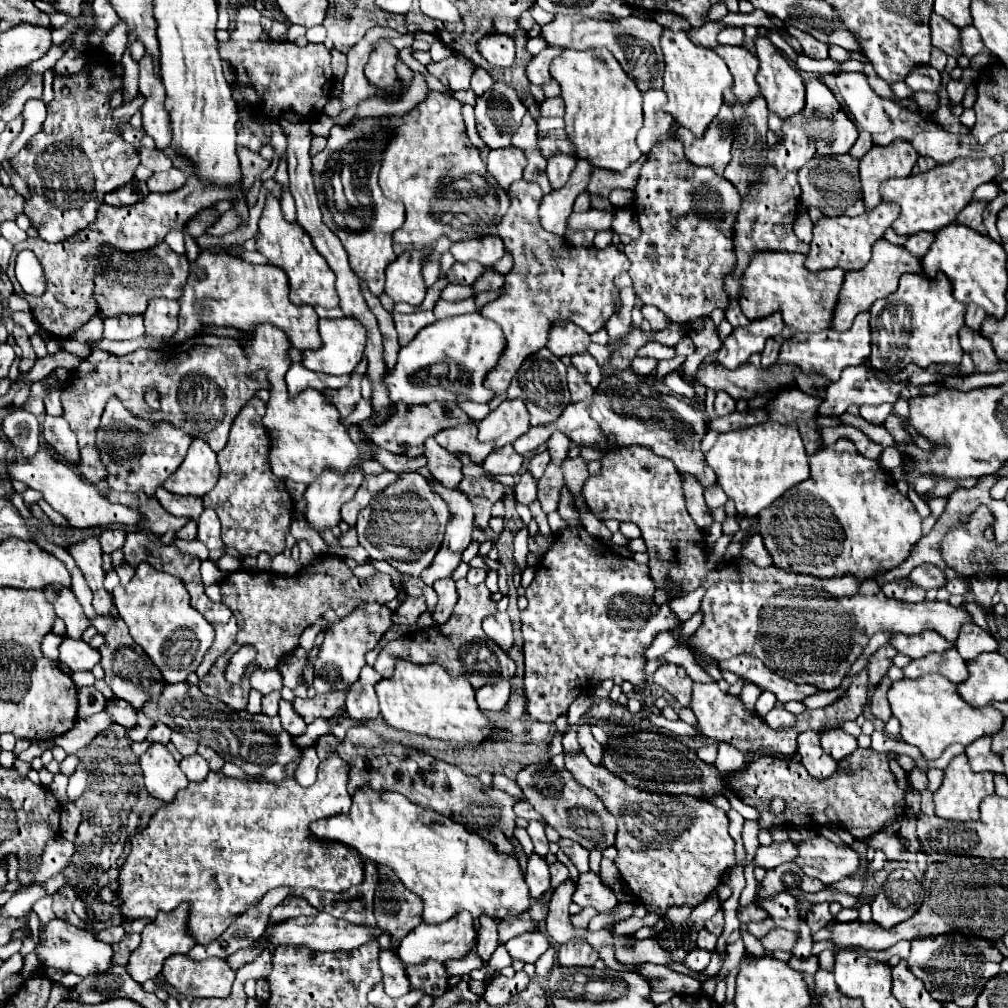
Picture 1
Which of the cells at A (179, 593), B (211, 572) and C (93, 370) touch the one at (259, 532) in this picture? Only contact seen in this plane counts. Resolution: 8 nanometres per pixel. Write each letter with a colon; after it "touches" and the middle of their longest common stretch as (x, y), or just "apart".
A: apart
B: apart
C: touches (232, 423)

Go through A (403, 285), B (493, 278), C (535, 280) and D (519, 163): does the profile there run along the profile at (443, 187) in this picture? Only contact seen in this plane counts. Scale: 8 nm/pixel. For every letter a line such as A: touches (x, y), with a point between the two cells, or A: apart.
A: touches (419, 247)
B: apart
C: touches (505, 213)
D: touches (493, 178)

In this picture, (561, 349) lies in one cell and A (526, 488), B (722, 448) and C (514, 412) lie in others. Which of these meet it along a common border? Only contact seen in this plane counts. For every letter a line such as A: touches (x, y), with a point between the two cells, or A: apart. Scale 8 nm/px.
A: apart
B: apart
C: apart

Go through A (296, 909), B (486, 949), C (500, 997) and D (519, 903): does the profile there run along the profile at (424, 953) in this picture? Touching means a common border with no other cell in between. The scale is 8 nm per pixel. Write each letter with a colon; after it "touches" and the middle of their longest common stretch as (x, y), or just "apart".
A: apart
B: touches (475, 938)
C: apart
D: touches (451, 917)

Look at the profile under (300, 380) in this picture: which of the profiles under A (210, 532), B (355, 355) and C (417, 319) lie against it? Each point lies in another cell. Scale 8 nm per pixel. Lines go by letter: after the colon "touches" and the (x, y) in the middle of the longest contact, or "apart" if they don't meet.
A: apart
B: touches (322, 372)
C: apart

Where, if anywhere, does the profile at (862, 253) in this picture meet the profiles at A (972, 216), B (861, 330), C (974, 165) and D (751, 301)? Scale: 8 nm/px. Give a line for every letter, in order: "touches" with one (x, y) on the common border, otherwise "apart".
A: apart
B: apart
C: touches (899, 210)
D: touches (822, 269)

